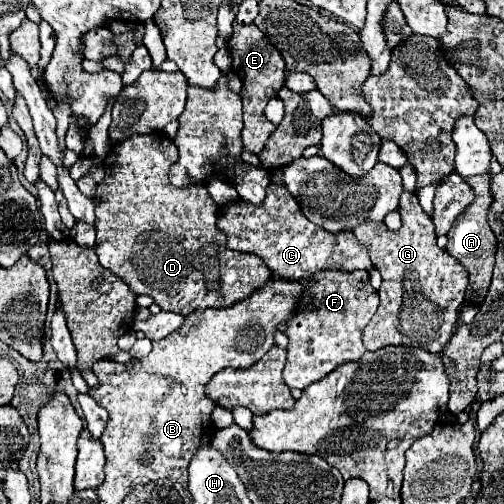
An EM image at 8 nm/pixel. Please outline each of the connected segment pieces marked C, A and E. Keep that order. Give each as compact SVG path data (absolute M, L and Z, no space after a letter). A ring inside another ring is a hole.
M269 183L267 197L261 205L237 201L221 207L217 211L217 227L227 235L229 249L261 257L273 277L279 275L281 279L297 281L325 269L339 269L347 273L355 269L373 269L367 247L355 239L353 231L329 233L323 227L313 225L301 213L297 201L291 199L291 193L285 187L275 187L273 183Z
M489 173L483 175L475 175L475 177L467 177L465 181L469 183L469 187L475 191L475 199L473 203L469 203L469 207L465 209L465 213L459 215L459 219L455 219L453 227L447 233L447 253L451 257L455 257L469 273L469 285L467 285L467 293L465 293L465 305L481 305L487 291L489 291L489 283L491 283L491 273L495 267L495 253L497 253L497 239L491 231L491 227L487 225L487 211L491 205L491 193L489 193Z
M235 23L235 31L233 31L231 39L229 39L227 49L229 49L231 57L233 57L233 71L243 81L243 91L241 91L241 99L243 99L243 123L245 123L243 129L241 129L243 147L247 151L251 151L251 153L259 153L263 149L263 145L267 143L269 135L275 131L275 125L265 119L263 109L265 109L267 101L273 99L273 97L277 97L279 89L283 87L285 63L283 63L283 57L279 55L279 51L257 29L257 25Z

